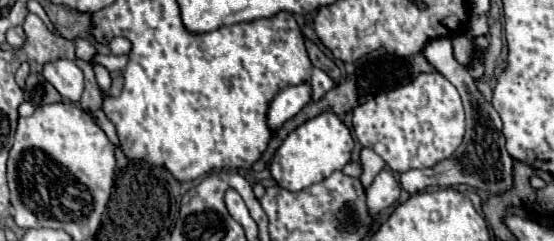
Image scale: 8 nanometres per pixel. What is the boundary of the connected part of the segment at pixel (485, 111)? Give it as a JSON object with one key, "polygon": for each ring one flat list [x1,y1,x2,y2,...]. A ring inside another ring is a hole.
{"polygon":[[451,37,431,39,429,43,425,43,425,47,421,49,421,53,435,67,435,71,439,75,443,75,459,91,459,95,463,99,465,115,467,115,467,131,465,131,463,143,459,145,459,149,455,151,453,157,437,163,431,169,413,169,413,171,401,173,401,177,399,177,401,187,409,195,415,195,419,191,425,191,431,185,451,187,451,185,461,185,461,183,463,185,469,185,469,187,473,187,473,189,477,189,481,193,489,193,489,195,499,195,499,193,507,191,513,185,513,165,511,165,513,159,511,159,511,155,505,149,505,137,501,133,499,113,479,93,479,89,475,85,475,79,469,75,469,71,455,61]]}

